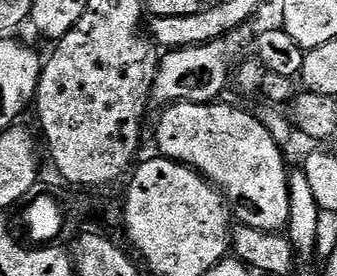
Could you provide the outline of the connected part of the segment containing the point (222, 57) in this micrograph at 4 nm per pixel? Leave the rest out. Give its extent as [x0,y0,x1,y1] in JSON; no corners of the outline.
[151,30,246,107]

